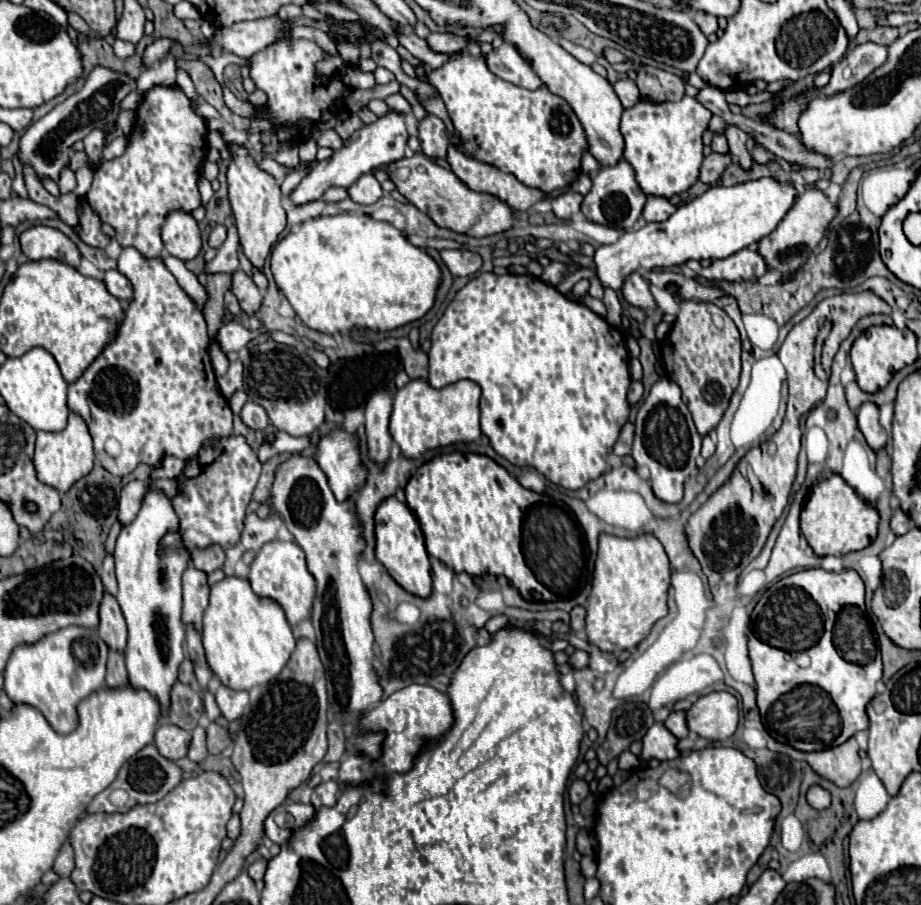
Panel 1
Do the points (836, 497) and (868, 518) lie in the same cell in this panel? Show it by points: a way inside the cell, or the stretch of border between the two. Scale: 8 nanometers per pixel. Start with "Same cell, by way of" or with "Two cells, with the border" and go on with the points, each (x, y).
Same cell, by way of (862, 515)

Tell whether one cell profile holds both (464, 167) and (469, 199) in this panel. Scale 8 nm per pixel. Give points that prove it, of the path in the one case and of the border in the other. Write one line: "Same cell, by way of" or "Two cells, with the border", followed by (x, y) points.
Two cells, with the border (451, 170), (471, 190), (496, 196), (516, 213)

